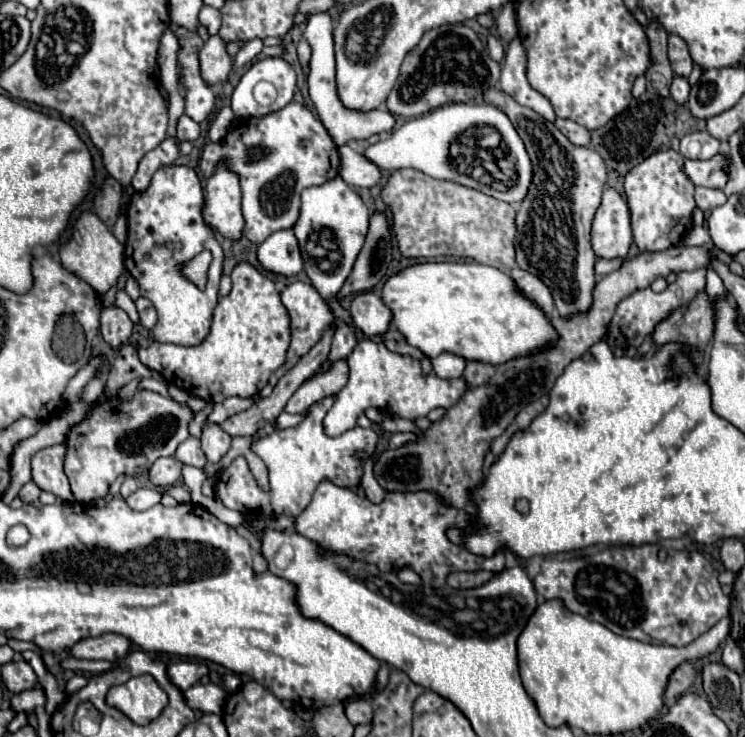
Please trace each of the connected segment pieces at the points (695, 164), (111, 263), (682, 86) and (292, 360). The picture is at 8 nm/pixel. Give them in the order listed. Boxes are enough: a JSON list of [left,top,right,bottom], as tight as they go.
[[685,155,727,189],[59,211,123,293],[671,77,689,103],[269,281,335,387]]

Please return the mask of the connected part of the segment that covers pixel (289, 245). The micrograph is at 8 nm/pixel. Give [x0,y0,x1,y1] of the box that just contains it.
[257,229,303,277]

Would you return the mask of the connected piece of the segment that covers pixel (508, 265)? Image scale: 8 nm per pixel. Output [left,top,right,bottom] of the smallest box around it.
[381,169,515,273]

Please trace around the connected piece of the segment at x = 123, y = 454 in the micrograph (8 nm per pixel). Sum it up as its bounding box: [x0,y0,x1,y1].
[65,389,193,503]

